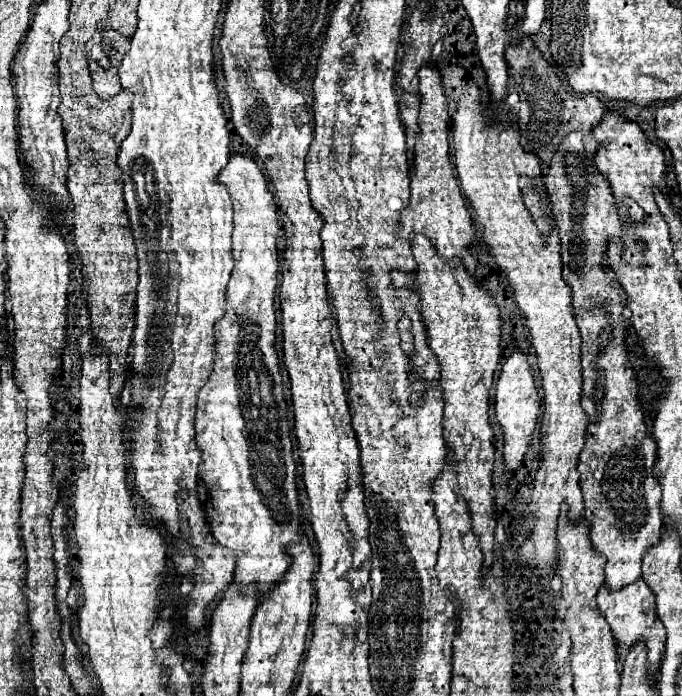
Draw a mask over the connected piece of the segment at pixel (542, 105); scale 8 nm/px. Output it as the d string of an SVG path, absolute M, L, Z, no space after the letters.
M542 29L538 35L522 39L520 45L510 45L506 51L508 63L512 67L514 89L520 95L518 123L520 123L520 133L522 133L522 145L526 151L536 153L540 161L548 165L562 137L572 131L580 131L584 135L586 153L592 159L598 147L598 141L592 137L592 127L600 123L606 107L600 99L596 99L596 95L590 95L590 93L576 95L572 87L564 81L562 73L554 65L548 63L550 59L550 53L548 53L550 37L548 35L550 31Z

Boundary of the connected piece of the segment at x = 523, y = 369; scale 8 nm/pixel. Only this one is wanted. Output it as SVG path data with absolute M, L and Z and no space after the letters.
M516 349L504 363L502 371L500 371L500 379L498 379L498 385L496 385L496 419L498 423L502 425L502 431L504 431L504 463L506 463L506 469L508 471L514 471L520 463L522 463L522 457L528 449L528 443L530 443L530 437L534 433L534 427L538 423L538 417L540 417L540 405L542 405L542 399L540 399L540 393L536 389L536 383L534 383L534 373L528 365L528 359L524 355L524 351Z

